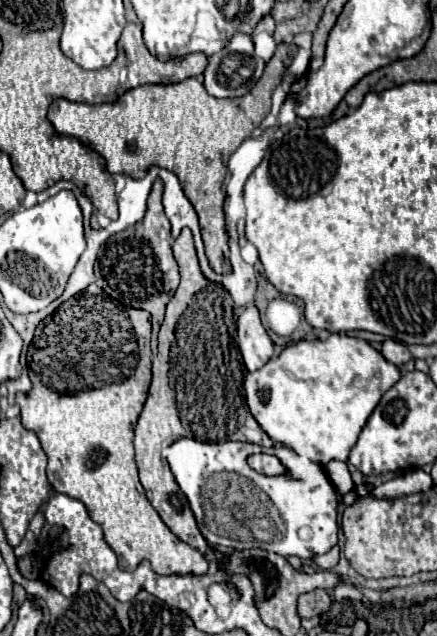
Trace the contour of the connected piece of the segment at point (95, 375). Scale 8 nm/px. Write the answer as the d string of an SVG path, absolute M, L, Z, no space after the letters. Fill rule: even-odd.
M80 292L74 294L74 298L68 298L56 310L56 314L42 320L48 324L46 332L40 332L40 322L38 334L48 334L48 340L32 340L26 354L32 390L28 394L16 394L22 422L26 428L34 430L38 434L38 440L42 442L42 448L48 456L46 472L50 486L88 508L90 518L100 524L106 544L116 552L118 566L122 570L132 572L146 558L150 560L152 570L158 574L206 574L210 566L206 556L200 550L178 540L178 536L162 522L158 512L148 502L134 460L134 424L142 412L150 386L151 315L146 310L116 306L112 300L104 302L102 306L92 306L92 298L94 296Z

